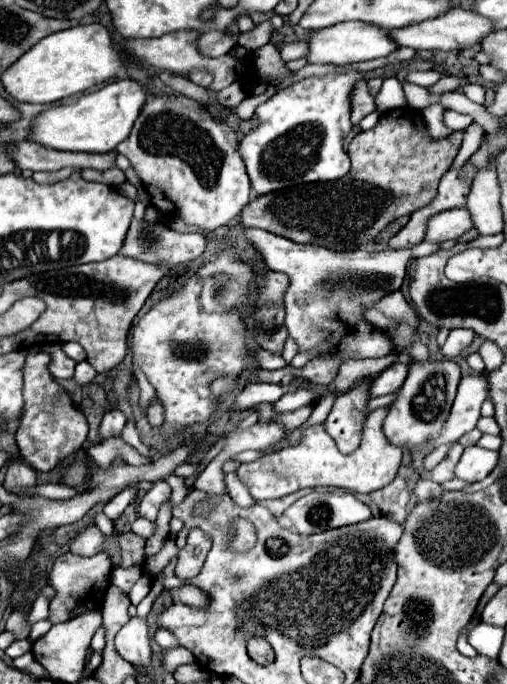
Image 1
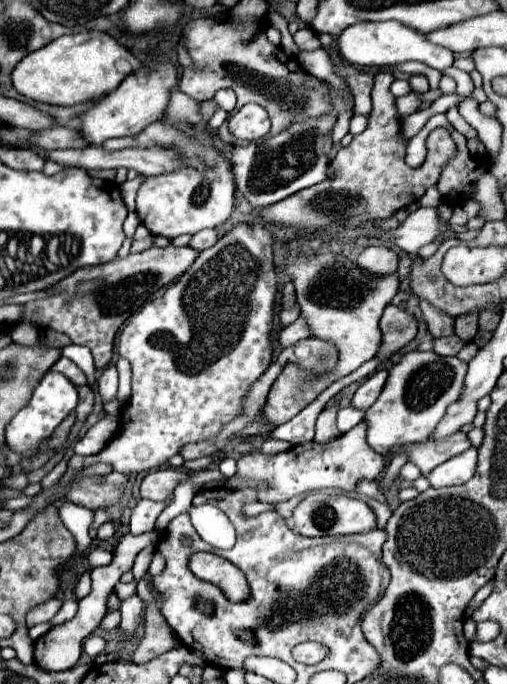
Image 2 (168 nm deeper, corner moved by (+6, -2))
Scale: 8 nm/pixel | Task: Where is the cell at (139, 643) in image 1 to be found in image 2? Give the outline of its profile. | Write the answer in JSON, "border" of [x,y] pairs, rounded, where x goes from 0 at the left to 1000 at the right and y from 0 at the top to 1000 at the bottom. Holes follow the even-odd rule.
{"border":[[[270,868],[254,871],[250,877],[239,877],[239,901],[243,901],[243,906],[239,906],[235,921],[239,921],[243,933],[258,933],[266,927],[266,918],[278,909],[278,892],[282,892],[282,877]]]}

